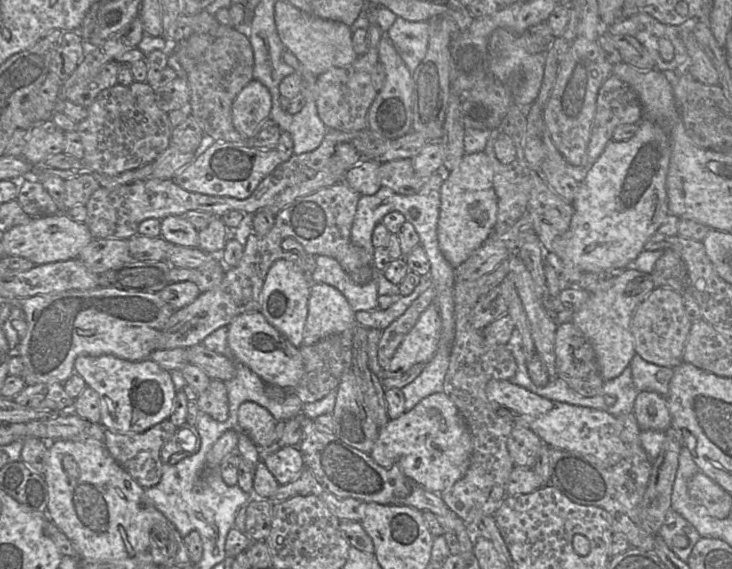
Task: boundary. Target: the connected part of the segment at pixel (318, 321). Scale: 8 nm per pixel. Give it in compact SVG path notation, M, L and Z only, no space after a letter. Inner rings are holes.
M311 283L303 345L341 334L355 323L355 312L339 290L324 283Z

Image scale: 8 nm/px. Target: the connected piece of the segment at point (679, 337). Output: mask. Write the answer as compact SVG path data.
M656 287L632 315L630 328L635 353L652 364L676 368L684 363L683 354L692 323L685 311L682 292Z

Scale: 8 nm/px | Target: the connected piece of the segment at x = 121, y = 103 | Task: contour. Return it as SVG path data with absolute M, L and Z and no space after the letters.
M133 82L130 85L116 84L101 91L87 107L87 117L77 123L83 147L83 167L109 176L117 176L130 170L136 170L155 161L170 145L172 126L167 113L163 112L155 100L155 90L146 82Z

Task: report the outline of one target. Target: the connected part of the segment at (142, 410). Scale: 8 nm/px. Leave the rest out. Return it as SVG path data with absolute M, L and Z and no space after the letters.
M83 355L75 359L74 371L81 376L86 385L95 390L100 399L101 421L106 429L117 434L141 433L167 419L173 409L176 391L170 372L161 368L150 358L139 361L128 361L113 355Z

